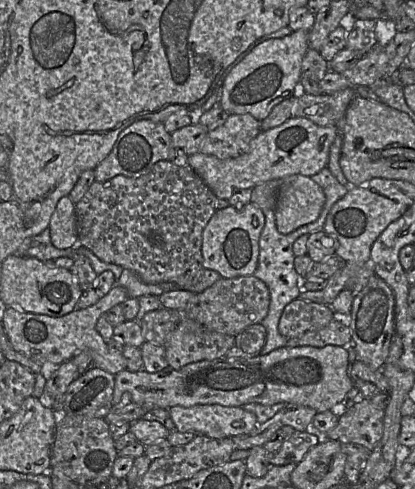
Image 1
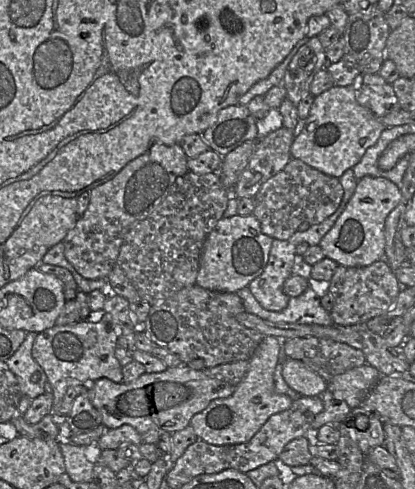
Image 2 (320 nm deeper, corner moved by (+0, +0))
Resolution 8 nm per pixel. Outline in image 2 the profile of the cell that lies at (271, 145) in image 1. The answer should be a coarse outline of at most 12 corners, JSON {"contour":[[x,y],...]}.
{"contour":[[353,85],[314,97],[292,158],[339,179],[387,127]]}

